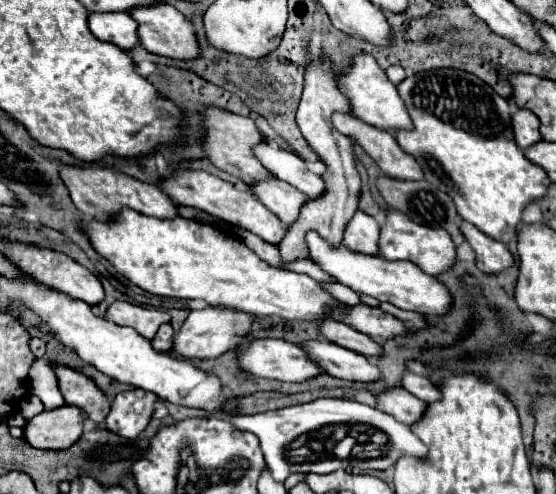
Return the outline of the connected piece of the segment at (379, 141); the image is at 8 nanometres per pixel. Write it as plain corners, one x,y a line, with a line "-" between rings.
333,113
331,119
333,127
341,135
351,137
355,143
359,143
385,175
397,179
421,179
421,167
397,145
395,137
389,131
365,125
363,121
357,121
357,117
349,117
349,113

